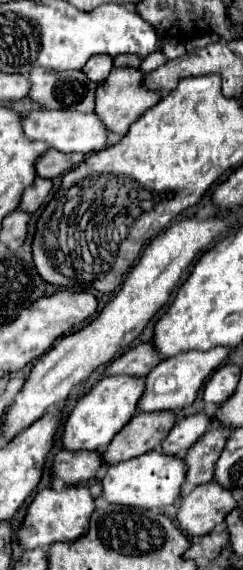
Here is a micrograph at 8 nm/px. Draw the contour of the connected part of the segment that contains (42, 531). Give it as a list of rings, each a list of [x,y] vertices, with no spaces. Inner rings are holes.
[[[70,485],[62,491],[56,491],[52,487],[42,489],[28,507],[28,515],[20,527],[18,541],[24,549],[48,549],[58,541],[74,541],[76,537],[82,537],[86,533],[94,509],[94,497],[90,495],[90,489],[86,485]]]

